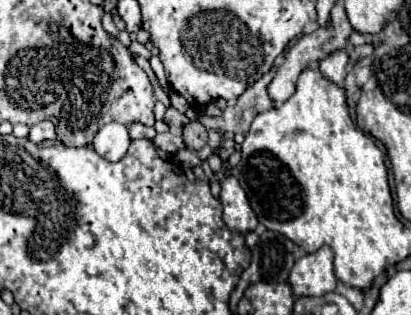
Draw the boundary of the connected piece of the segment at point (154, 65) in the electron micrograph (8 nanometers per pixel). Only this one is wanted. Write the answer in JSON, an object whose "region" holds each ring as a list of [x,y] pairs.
{"region":[[[152,56],[149,59],[149,62],[150,62],[152,70],[154,71],[156,77],[158,78],[158,80],[161,84],[161,87],[163,87],[163,91],[165,91],[165,93],[167,93],[167,91],[169,91],[169,85],[168,85],[168,81],[165,77],[163,64],[161,63],[159,57]]]}

